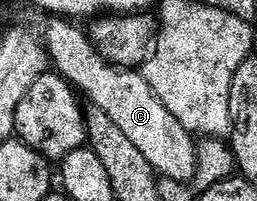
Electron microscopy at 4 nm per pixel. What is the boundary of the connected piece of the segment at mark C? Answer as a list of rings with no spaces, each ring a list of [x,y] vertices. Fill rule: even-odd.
[[[64,17],[42,19],[45,20],[41,23],[39,38],[52,70],[66,79],[88,102],[99,105],[99,109],[103,109],[103,113],[107,113],[107,117],[111,117],[116,127],[134,143],[135,149],[147,157],[158,176],[189,183],[197,174],[198,144],[191,132],[183,129],[183,125],[179,125],[179,121],[167,113],[167,105],[155,97],[140,70],[108,63],[93,48],[88,34],[82,28],[81,31],[77,28],[80,26],[76,22]]]

